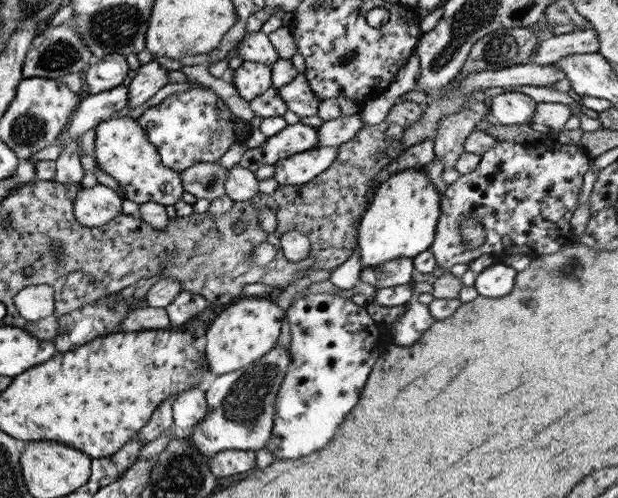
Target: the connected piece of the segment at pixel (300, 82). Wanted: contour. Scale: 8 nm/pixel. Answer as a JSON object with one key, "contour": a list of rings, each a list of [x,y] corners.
{"contour":[[[298,74],[292,82],[277,88],[277,94],[282,97],[290,112],[300,117],[317,115],[321,100],[314,96],[303,74]]]}

